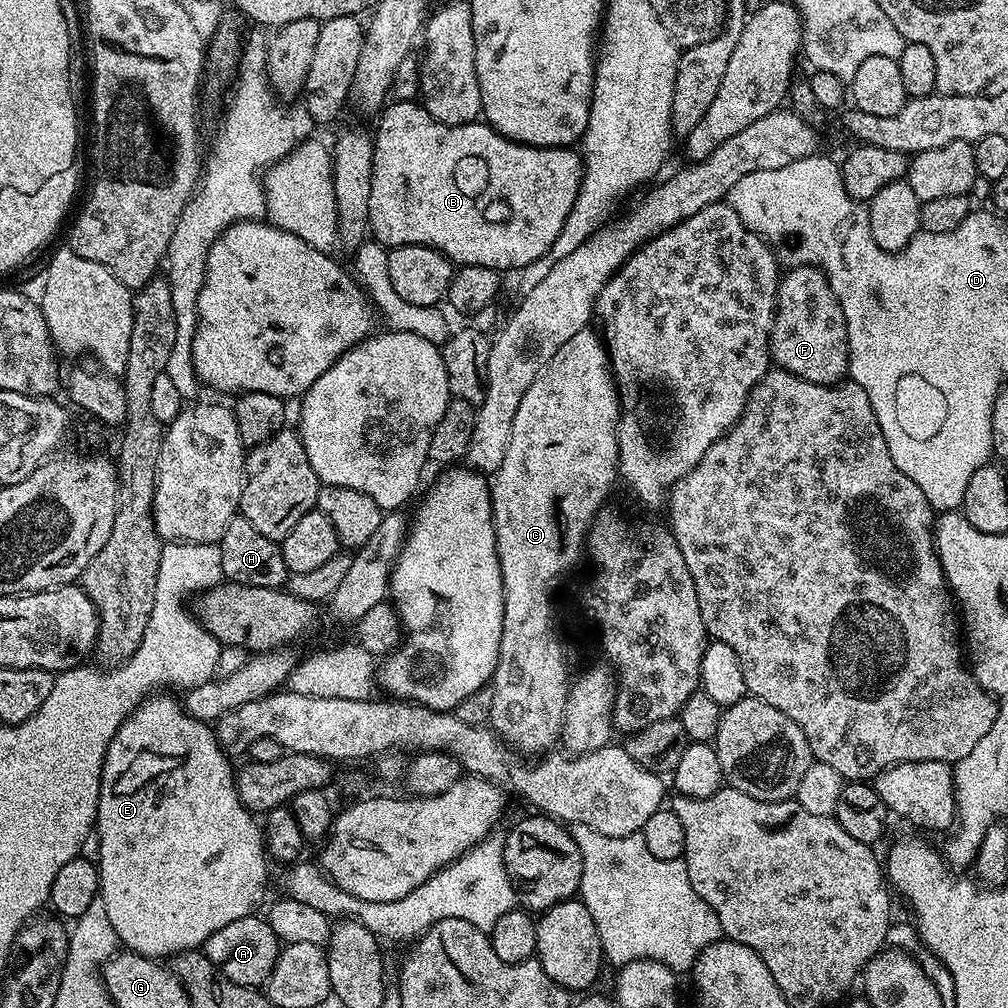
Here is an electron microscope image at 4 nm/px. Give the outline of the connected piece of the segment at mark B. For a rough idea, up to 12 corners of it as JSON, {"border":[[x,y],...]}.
{"border":[[415,99],[379,113],[371,235],[456,266],[546,256],[581,153]]}

